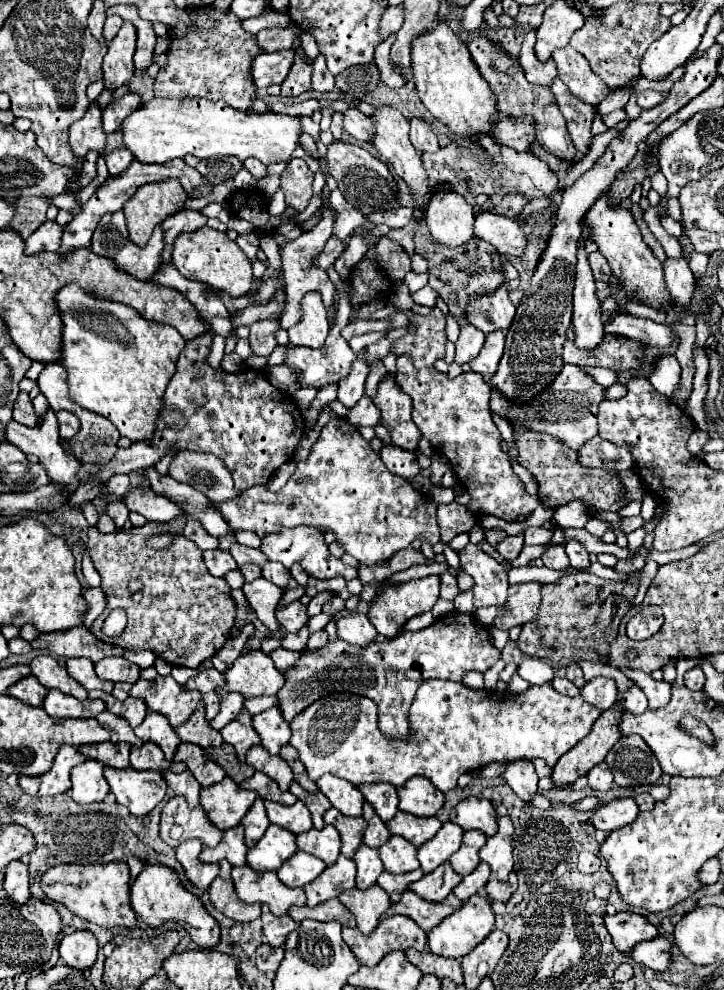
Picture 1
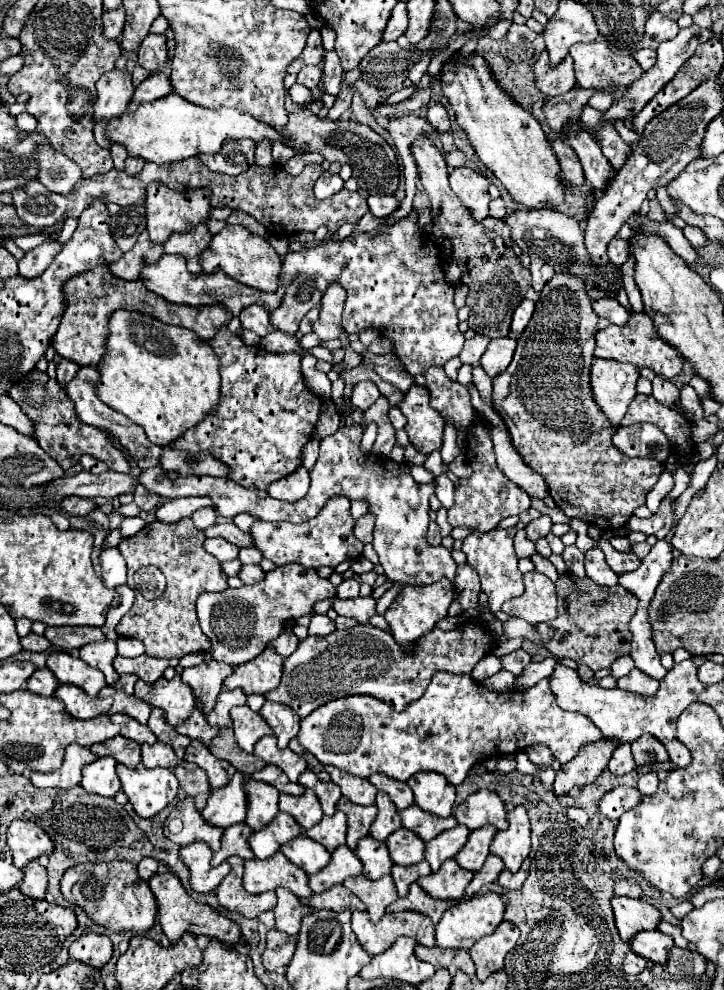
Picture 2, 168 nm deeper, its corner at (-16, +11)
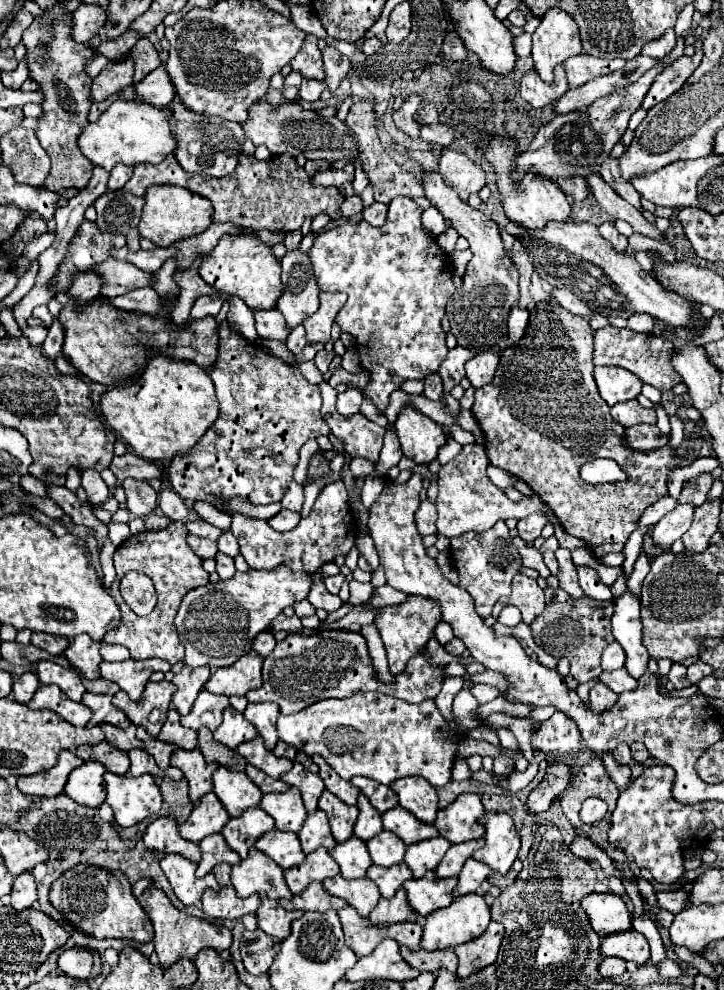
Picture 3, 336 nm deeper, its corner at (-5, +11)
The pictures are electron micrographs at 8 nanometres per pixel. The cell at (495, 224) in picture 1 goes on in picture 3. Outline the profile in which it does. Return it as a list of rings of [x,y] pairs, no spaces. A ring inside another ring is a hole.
[[[551,222],[541,230],[531,230],[517,238],[523,250],[537,262],[535,268],[543,280],[557,288],[567,288],[595,312],[603,316],[629,318],[633,312],[649,314],[671,326],[691,326],[691,304],[657,282],[653,272],[643,272],[633,256],[617,254],[609,248],[593,224]]]

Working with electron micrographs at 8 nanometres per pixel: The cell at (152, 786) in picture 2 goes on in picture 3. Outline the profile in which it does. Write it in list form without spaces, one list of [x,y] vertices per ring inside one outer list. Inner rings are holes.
[[[105,772],[103,778],[107,788],[107,802],[111,804],[119,826],[133,826],[161,810],[163,796],[153,776],[141,774],[135,778],[131,774],[117,776],[113,772]]]

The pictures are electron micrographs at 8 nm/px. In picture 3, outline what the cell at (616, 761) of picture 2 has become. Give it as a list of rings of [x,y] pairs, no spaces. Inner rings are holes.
[[[619,744],[615,750],[611,750],[617,764],[631,764],[631,750],[629,744]]]

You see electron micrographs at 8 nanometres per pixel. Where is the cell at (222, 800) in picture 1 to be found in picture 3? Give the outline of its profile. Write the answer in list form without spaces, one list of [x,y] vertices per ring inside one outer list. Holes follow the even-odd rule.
[[[209,792],[195,804],[189,820],[179,826],[179,832],[185,840],[201,842],[205,836],[221,832],[227,820],[229,814],[225,812],[225,806],[221,804],[221,800],[217,800],[213,792]]]

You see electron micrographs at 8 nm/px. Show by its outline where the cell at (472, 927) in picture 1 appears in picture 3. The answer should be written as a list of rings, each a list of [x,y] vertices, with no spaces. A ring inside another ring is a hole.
[[[479,894],[459,896],[459,898],[453,900],[451,906],[441,908],[441,910],[437,910],[437,912],[433,912],[433,914],[429,914],[425,918],[421,948],[425,948],[425,950],[439,950],[439,948],[457,946],[461,942],[469,942],[471,938],[481,936],[489,922],[491,922],[491,914],[489,914],[489,906],[487,906],[483,896],[479,896]]]

